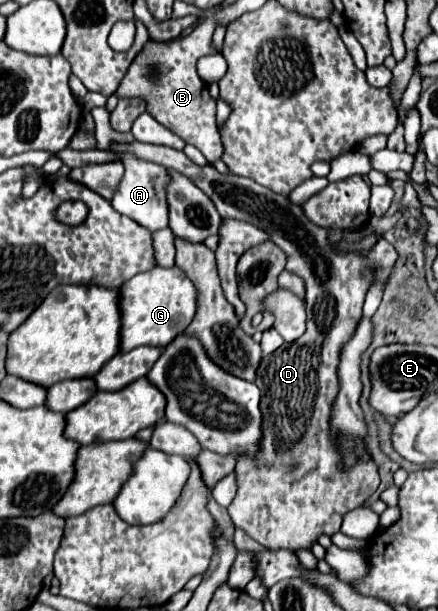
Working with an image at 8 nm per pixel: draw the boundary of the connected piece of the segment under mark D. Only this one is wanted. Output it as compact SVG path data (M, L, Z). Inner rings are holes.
M114 141L110 143L110 151L130 153L138 159L182 173L212 199L222 217L262 227L288 255L286 269L304 279L308 313L306 333L262 357L260 367L256 369L254 385L262 391L262 439L254 457L242 455L236 463L238 493L228 507L228 513L238 529L246 531L266 549L310 549L318 535L334 535L340 531L344 515L358 505L364 505L380 485L378 469L357 439L358 461L352 467L344 467L340 447L330 437L330 417L340 391L336 375L340 351L348 339L352 339L356 325L362 319L362 305L368 291L368 281L362 279L360 273L364 267L392 267L398 261L398 251L380 237L368 257L360 257L358 253L334 253L332 243L328 241L328 229L310 223L302 209L292 205L288 197L276 195L248 177L232 173L222 175L212 165L200 167L178 149L140 141Z

